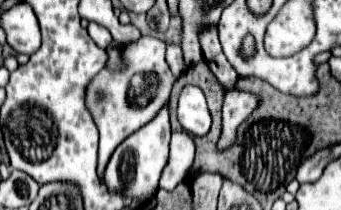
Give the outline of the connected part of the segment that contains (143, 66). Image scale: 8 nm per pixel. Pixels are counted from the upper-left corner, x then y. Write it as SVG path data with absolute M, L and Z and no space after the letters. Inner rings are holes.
M142 37L138 43L130 43L124 47L124 59L128 61L128 69L124 73L110 73L108 69L102 69L98 73L88 91L86 91L86 107L94 115L94 121L100 131L100 153L98 153L98 173L104 173L104 167L114 153L114 149L136 129L150 123L158 109L162 109L168 99L172 85L176 83L176 77L172 75L166 59L164 59L164 41L156 37ZM134 75L142 77L142 87L138 85L138 95L134 91Z

